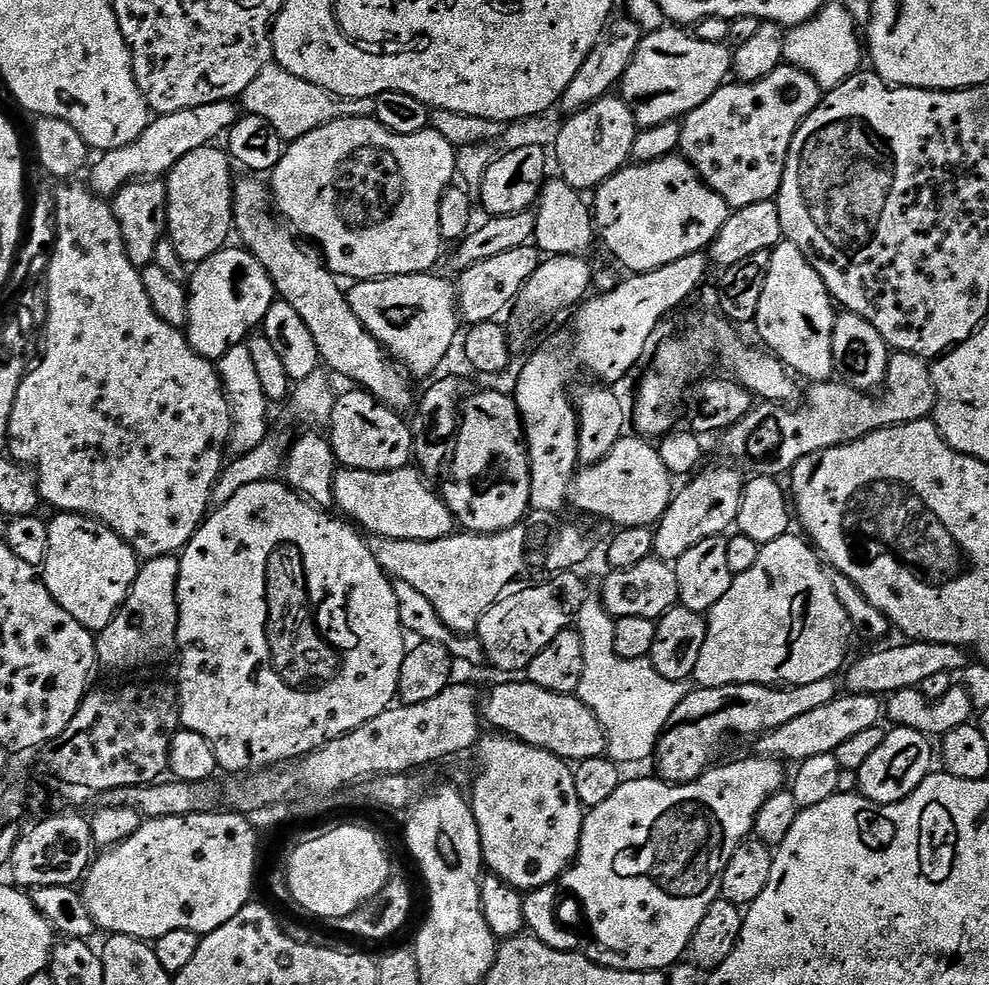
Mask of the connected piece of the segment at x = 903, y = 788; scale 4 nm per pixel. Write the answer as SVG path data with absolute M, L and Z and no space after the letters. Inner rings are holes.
M899 726L893 727L885 735L882 746L866 758L865 764L859 770L859 795L865 796L875 804L893 804L902 802L921 782L933 771L934 748L929 737L918 730L910 730Z

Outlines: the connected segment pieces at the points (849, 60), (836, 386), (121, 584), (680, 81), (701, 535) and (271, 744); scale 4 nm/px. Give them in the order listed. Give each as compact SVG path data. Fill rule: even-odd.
M830 2L814 18L787 29L784 38L785 61L793 64L796 68L806 70L806 74L813 76L822 90L831 90L842 86L842 82L849 80L851 76L856 75L862 68L862 64L860 64L862 36L861 33L859 36L856 31L858 31L858 25L855 18L850 14L850 10L846 10L846 6L842 2Z
M893 351L889 355L888 373L879 395L860 392L836 378L813 383L809 388L812 389L805 394L801 408L771 402L757 403L746 418L723 433L725 450L732 456L753 460L759 475L780 478L783 472L784 475L791 473L793 466L810 454L839 444L851 444L879 428L929 419L936 410L936 391L929 361L909 352Z
M62 512L53 517L47 521L48 549L42 579L66 614L78 618L82 626L99 634L123 607L140 572L141 557L113 528L91 516Z
M665 26L657 32L647 33L637 48L636 56L625 70L618 84L622 99L632 108L632 113L640 128L658 126L662 122L680 120L688 115L706 98L710 98L729 79L732 72L733 49L727 43L702 42L691 31L680 26Z
M708 468L697 471L695 475L687 481L684 489L677 491L668 504L668 509L664 511L664 516L655 525L652 538L652 550L660 559L675 562L686 554L686 550L691 550L698 546L706 538L724 536L727 528L731 529L738 518L738 506L742 502L742 490L746 479L745 473L742 474L736 468Z
M279 479L254 482L243 486L228 502L219 505L200 525L194 538L190 538L184 551L179 553L177 641L178 658L180 654L180 723L210 742L217 765L223 771L225 768L232 772L228 774L248 774L307 756L326 742L362 726L362 722L378 718L378 714L397 703L406 633L398 618L398 598L394 598L392 580L376 561L369 541L364 541L365 537L347 519L335 520L332 514L309 502Z

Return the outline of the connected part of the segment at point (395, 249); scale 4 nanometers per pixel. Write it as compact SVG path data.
M344 116L340 120L318 126L318 130L310 130L310 134L291 141L285 147L278 166L270 173L270 196L274 201L275 211L301 237L309 236L324 251L323 263L337 278L343 278L345 281L348 279L348 282L359 282L380 280L383 276L413 276L419 272L431 273L435 269L432 267L435 266L436 259L440 256L440 247L442 247L438 230L438 202L442 202L442 194L457 179L456 153L457 149L453 148L450 142L446 142L446 138L442 138L442 134L435 130L425 130L418 134L398 134L382 126L379 120L371 116Z

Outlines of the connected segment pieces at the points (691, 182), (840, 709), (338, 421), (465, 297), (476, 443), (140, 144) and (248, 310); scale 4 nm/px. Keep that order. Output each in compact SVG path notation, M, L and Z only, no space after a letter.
M679 154L651 160L649 164L629 163L606 182L602 182L595 189L594 196L594 223L599 239L604 239L605 246L621 261L616 260L625 269L628 267L627 271L632 274L653 272L655 268L678 262L678 258L704 252L720 233L730 215L728 203L699 176L696 167Z
M841 694L826 706L818 706L818 710L810 710L810 714L802 714L802 718L786 722L786 726L778 726L773 732L763 733L758 740L759 751L765 756L779 758L784 762L799 762L814 758L814 754L830 754L838 746L842 746L846 738L862 730L877 727L881 723L880 716L882 720L881 697Z
M363 390L352 391L356 392L343 393L341 391L336 397L332 411L330 443L332 453L336 456L337 465L354 470L366 470L367 472L389 472L409 467L414 460L412 430L409 421L395 408L387 408L380 400L375 400L370 393Z
M525 246L518 250L506 250L506 254L497 254L495 258L486 258L474 266L463 269L458 279L458 312L465 325L496 320L509 311L516 295L526 286L530 274L538 270L542 253L535 246Z
M476 392L463 401L460 409L460 423L456 429L456 438L450 449L450 467L447 469L448 481L442 487L442 495L446 506L452 511L453 521L466 532L501 532L521 523L524 515L532 508L532 479L530 478L530 462L528 461L528 445L524 442L524 423L520 421L520 411L516 408L515 399L511 395L503 396L500 392Z
M230 100L214 102L206 106L194 106L190 110L178 110L174 114L156 116L134 142L118 150L99 153L91 165L92 180L90 187L98 196L111 198L117 190L134 180L150 180L167 177L170 169L177 164L190 150L209 147L225 135L229 128L235 126L238 119L237 105Z
M225 246L198 264L188 278L188 326L191 348L200 357L216 362L262 323L276 299L269 272L247 249Z

